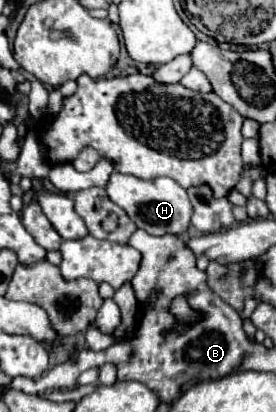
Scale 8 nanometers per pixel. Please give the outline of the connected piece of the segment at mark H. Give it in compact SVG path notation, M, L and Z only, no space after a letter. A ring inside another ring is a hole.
M113 173L107 183L107 195L113 203L123 207L127 215L135 221L135 225L151 235L165 235L165 233L185 233L191 225L193 207L187 197L187 191L169 177L155 177L155 179L139 179L135 175Z

